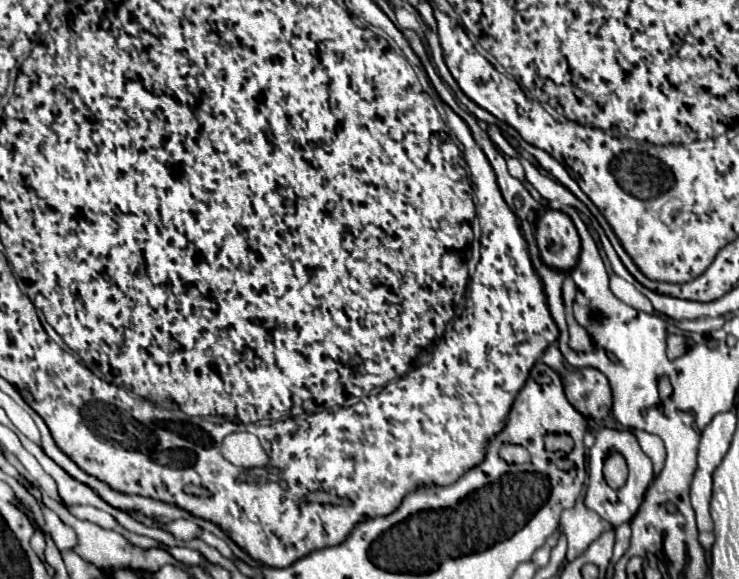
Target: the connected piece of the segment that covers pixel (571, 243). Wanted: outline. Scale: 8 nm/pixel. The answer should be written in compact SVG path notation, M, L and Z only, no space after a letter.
M546 210L536 226L536 242L542 260L558 270L572 270L580 254L580 236L568 214Z

